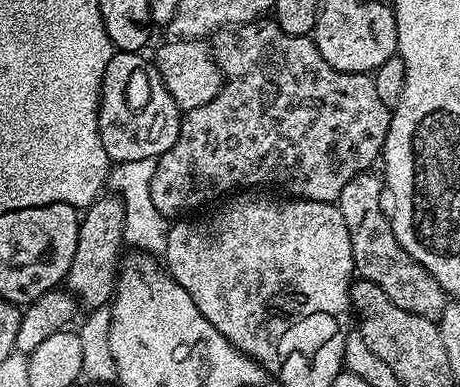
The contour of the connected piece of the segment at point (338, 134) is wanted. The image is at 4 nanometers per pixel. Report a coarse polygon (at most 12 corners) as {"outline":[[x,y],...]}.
{"outline":[[265,16],[212,35],[223,79],[157,159],[165,219],[195,172],[265,156],[347,188],[391,107]]}

